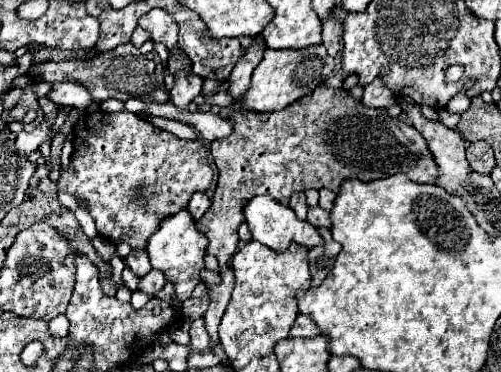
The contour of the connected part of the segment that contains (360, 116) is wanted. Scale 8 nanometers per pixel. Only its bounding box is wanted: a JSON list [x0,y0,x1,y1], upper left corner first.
[195,84,437,268]

